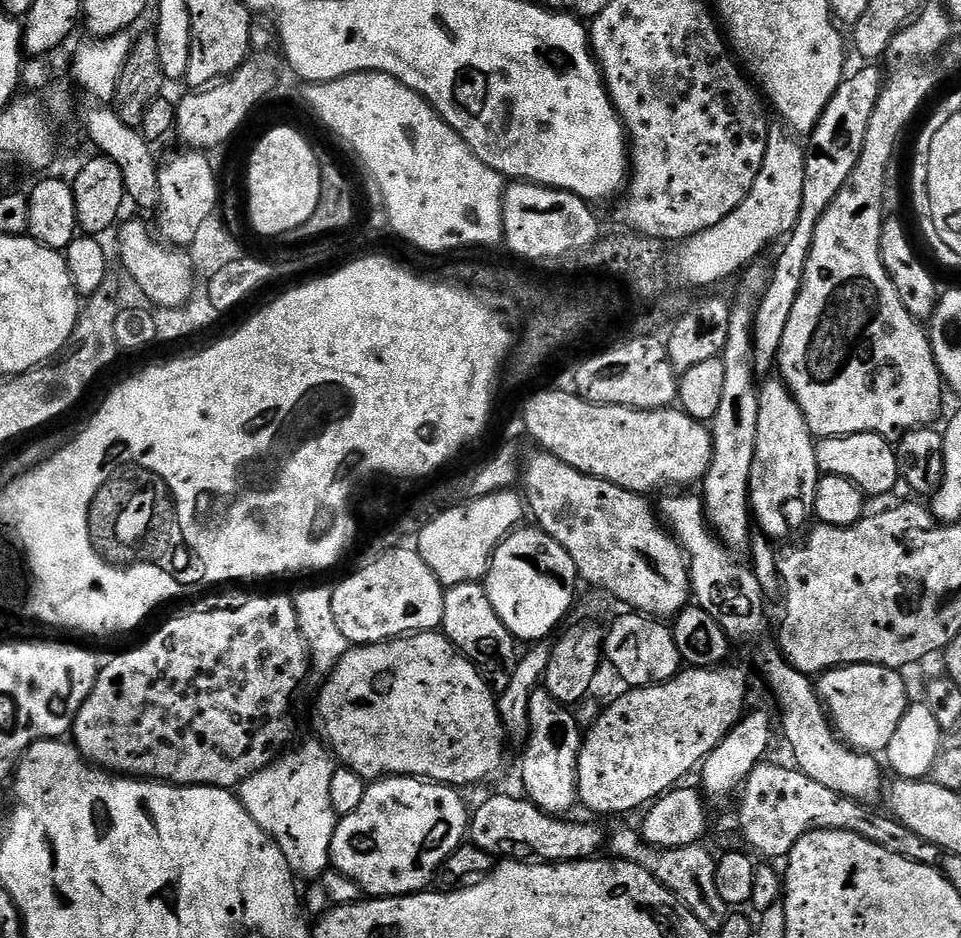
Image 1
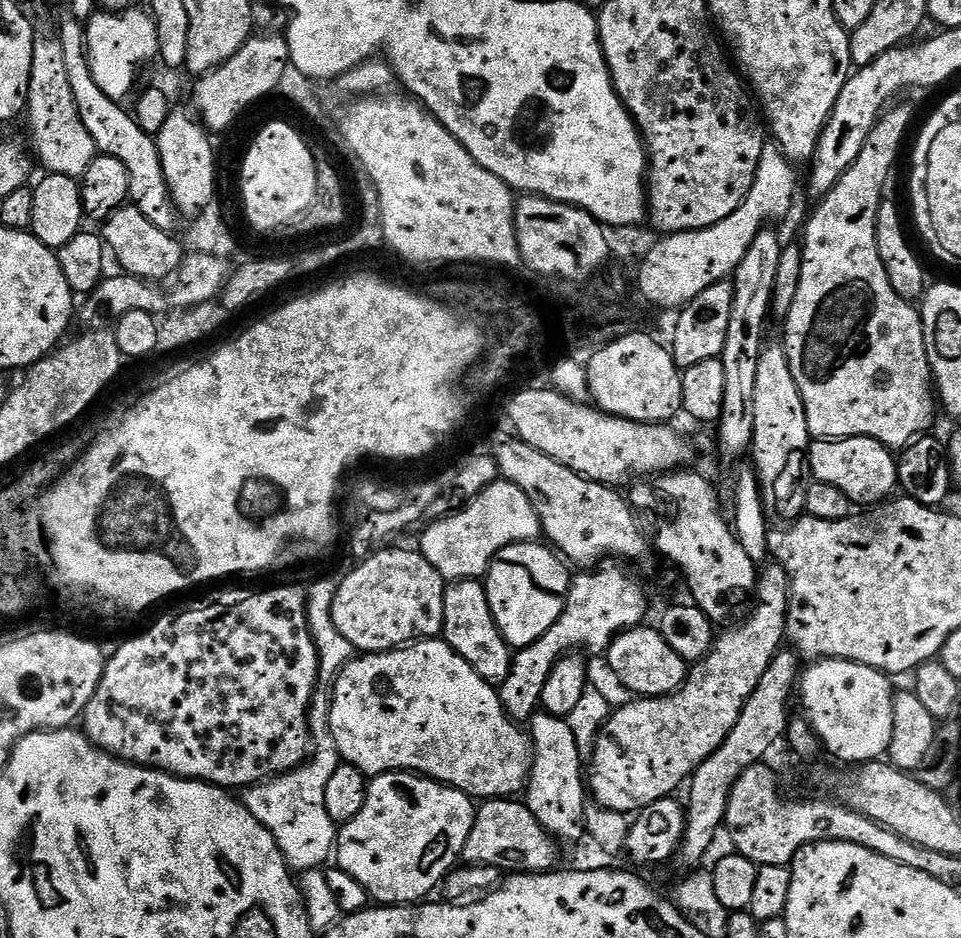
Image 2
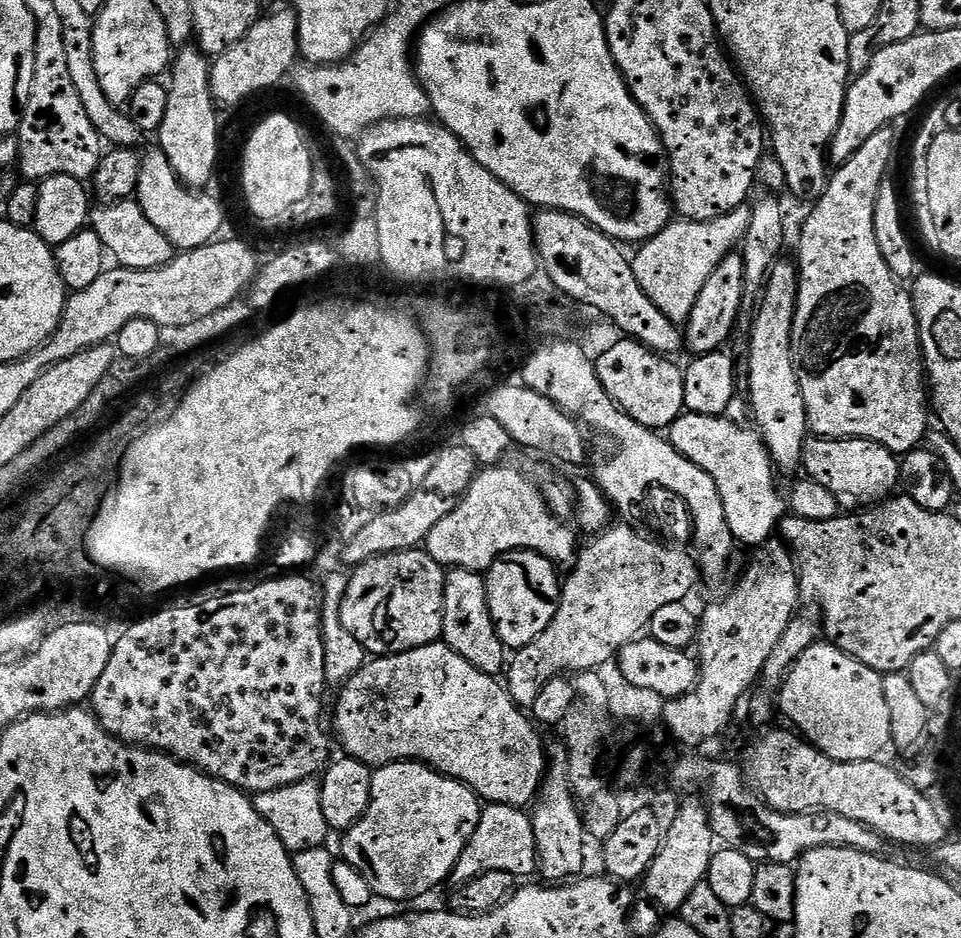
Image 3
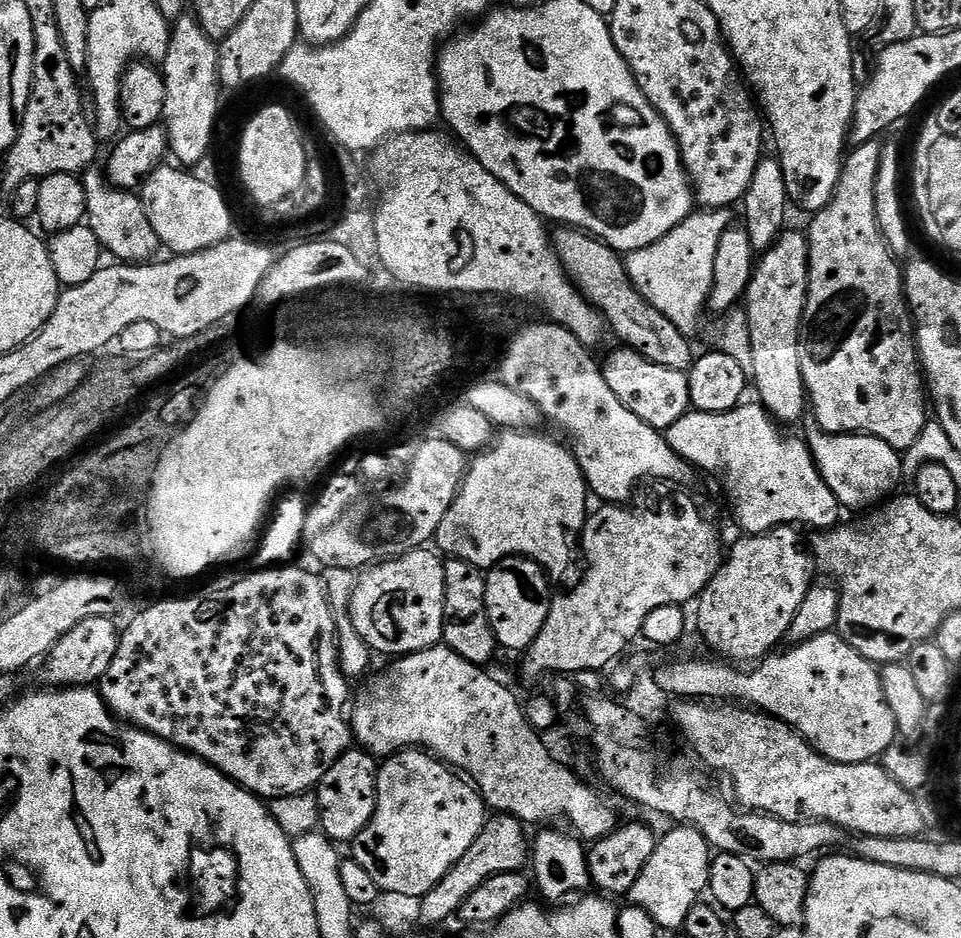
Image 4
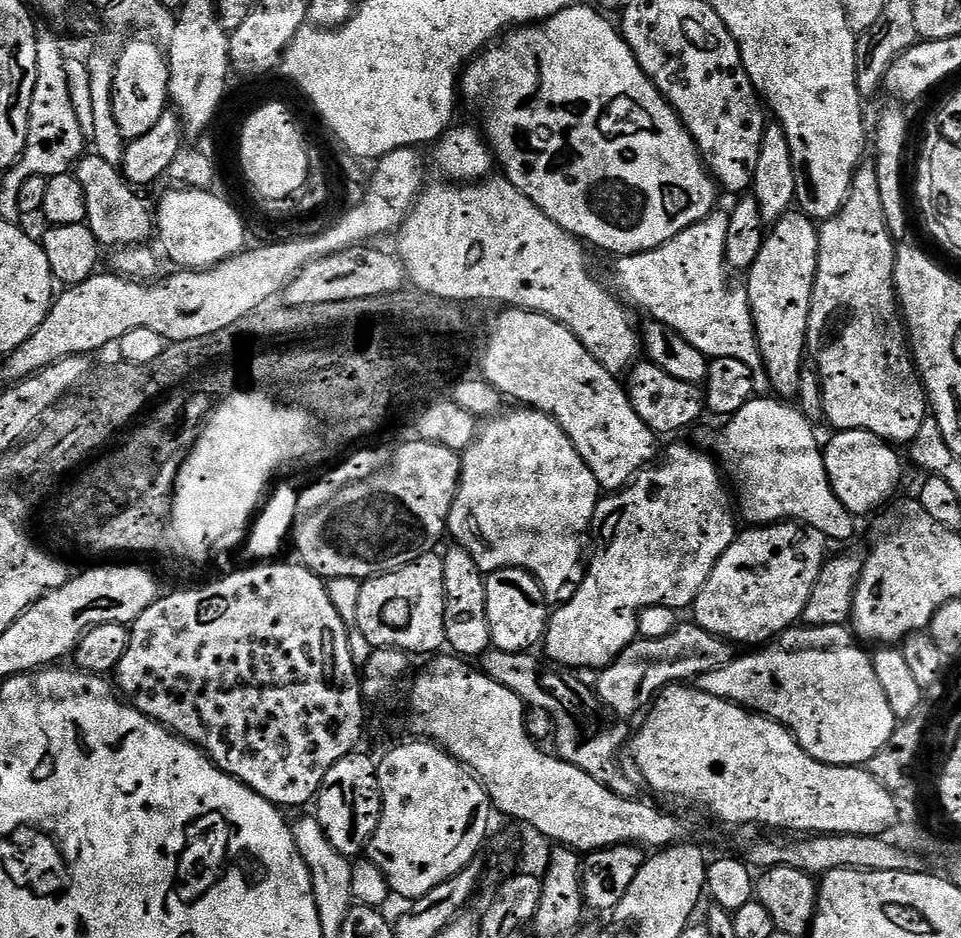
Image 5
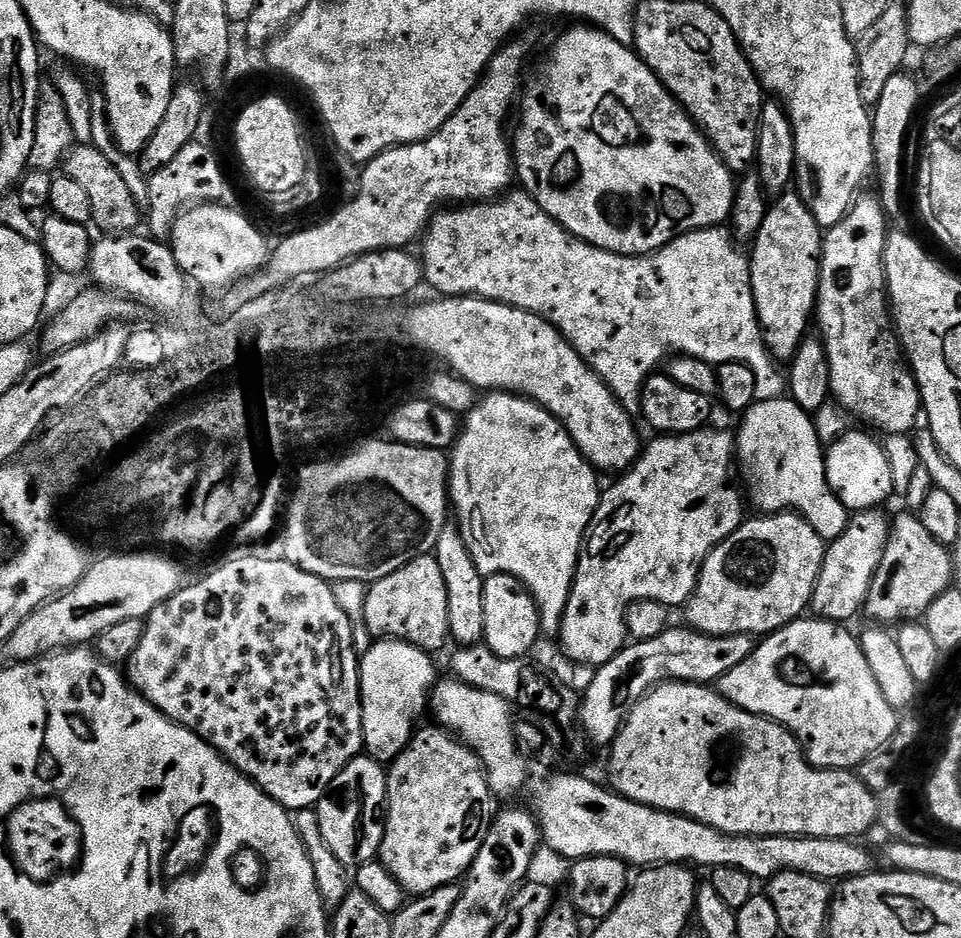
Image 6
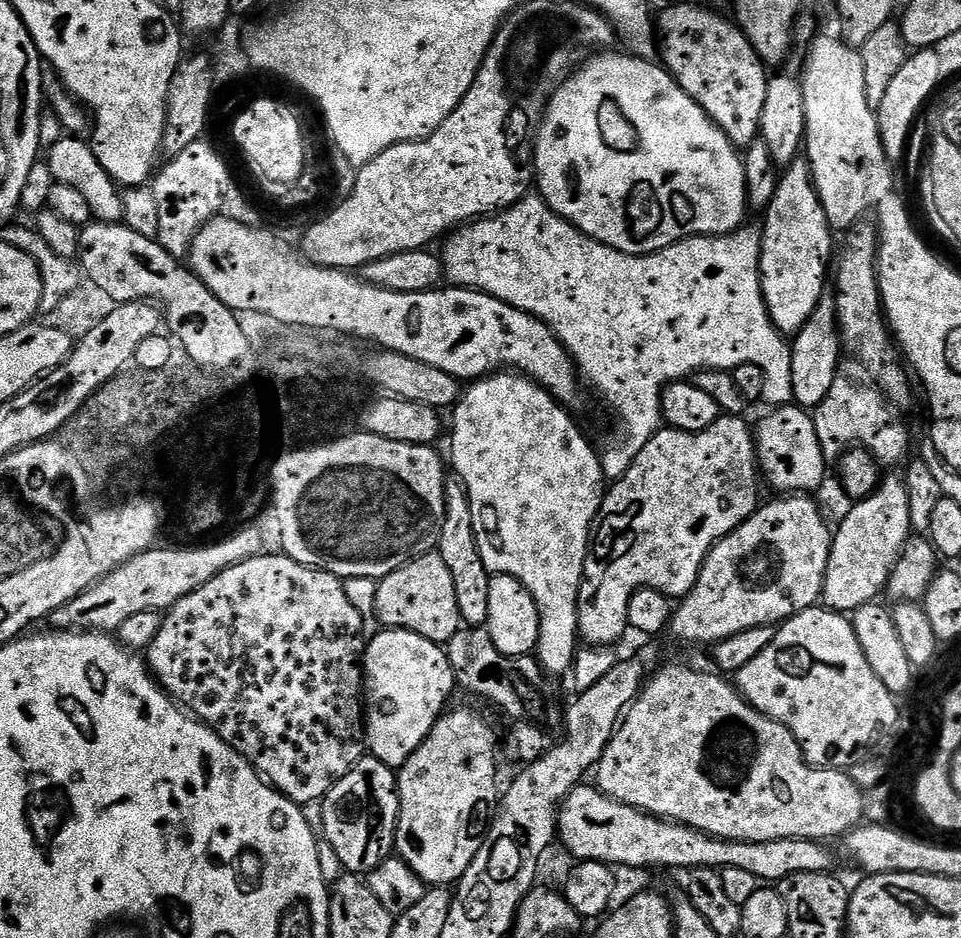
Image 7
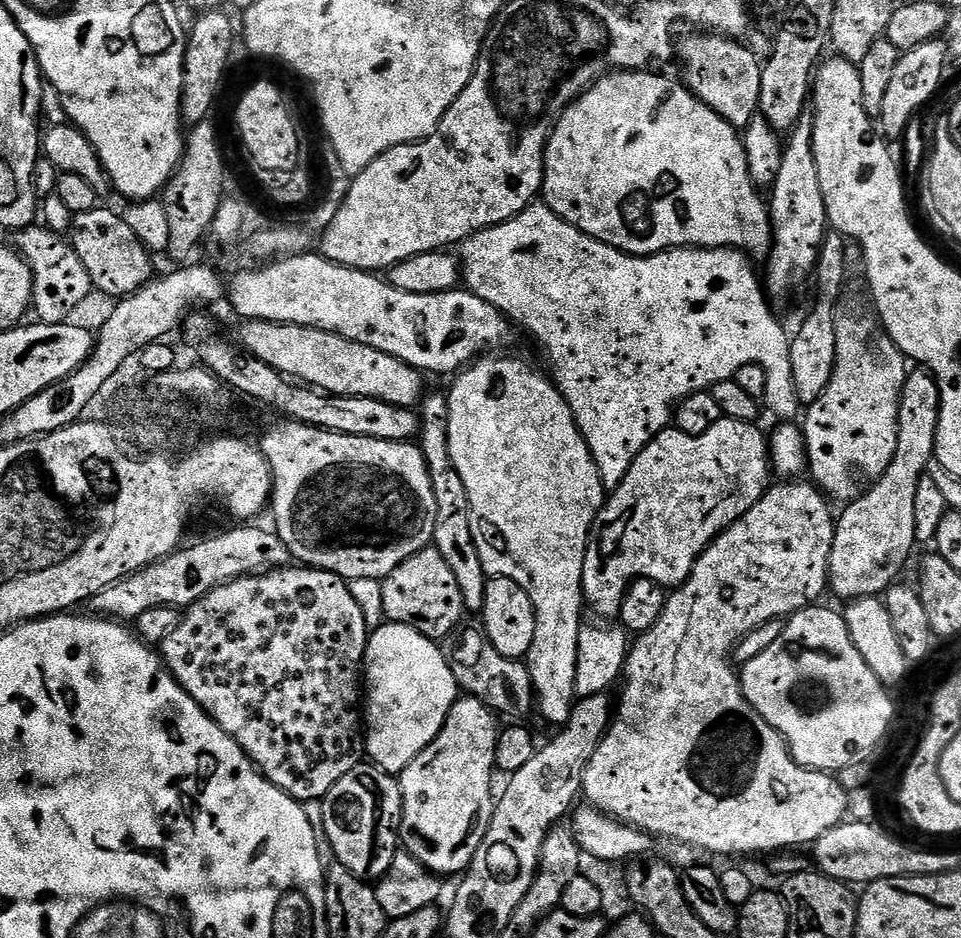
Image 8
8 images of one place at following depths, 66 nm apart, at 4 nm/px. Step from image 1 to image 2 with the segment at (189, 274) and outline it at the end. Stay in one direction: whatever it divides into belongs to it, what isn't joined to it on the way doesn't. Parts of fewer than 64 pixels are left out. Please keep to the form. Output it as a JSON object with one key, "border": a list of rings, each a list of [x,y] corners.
{"border":[[[133,206],[119,208],[113,216],[102,224],[102,236],[107,247],[116,255],[123,271],[130,276],[149,282],[164,282],[167,276],[175,277],[180,270],[180,263],[185,258],[186,248],[178,239],[172,237],[171,231],[164,231],[154,225],[141,210]]]}

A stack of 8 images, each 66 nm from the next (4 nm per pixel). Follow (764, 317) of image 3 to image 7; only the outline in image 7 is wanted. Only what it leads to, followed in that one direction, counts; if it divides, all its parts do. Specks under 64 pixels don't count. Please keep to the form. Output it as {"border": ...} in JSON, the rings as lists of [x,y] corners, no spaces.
{"border":[[[797,158],[783,169],[782,175],[779,177],[776,186],[774,198],[770,201],[766,209],[766,215],[768,215],[768,217],[764,220],[764,232],[762,231],[762,239],[760,241],[760,289],[762,290],[764,301],[768,307],[768,317],[771,318],[774,327],[779,330],[779,332],[795,334],[805,323],[807,323],[810,316],[814,314],[819,299],[822,298],[826,291],[824,275],[828,272],[828,255],[832,252],[832,235],[834,235],[833,229],[830,227],[826,214],[824,213],[820,195],[816,193],[816,185],[812,183],[812,173],[807,159]]]}

